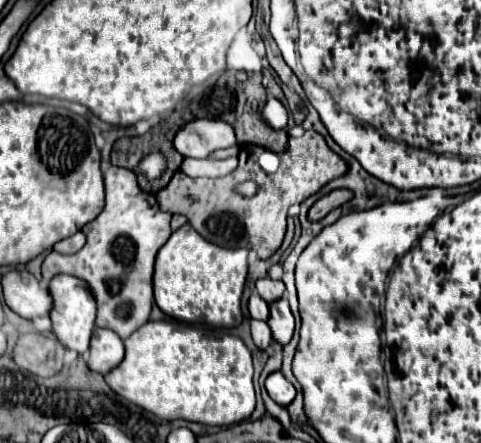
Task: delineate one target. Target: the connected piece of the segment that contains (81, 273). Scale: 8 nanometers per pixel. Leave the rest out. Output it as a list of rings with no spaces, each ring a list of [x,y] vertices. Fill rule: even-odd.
[[[111,167],[103,177],[107,193],[105,209],[83,229],[87,243],[75,255],[51,251],[43,261],[41,273],[45,281],[51,281],[59,273],[87,281],[97,301],[97,327],[107,327],[121,339],[127,339],[145,321],[149,321],[153,307],[153,263],[159,247],[163,247],[171,235],[171,213],[161,211],[155,195],[145,193],[139,187],[133,171]]]

